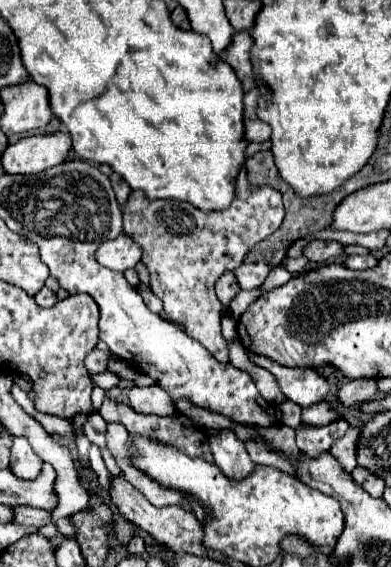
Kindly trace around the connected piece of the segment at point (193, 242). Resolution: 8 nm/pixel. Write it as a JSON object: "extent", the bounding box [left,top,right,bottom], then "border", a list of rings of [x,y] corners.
{"extent":[122,166,284,364],"border":[[[242,166],[238,172],[238,178],[236,178],[236,198],[222,212],[200,212],[192,204],[178,202],[178,200],[148,200],[138,190],[130,194],[128,204],[124,206],[122,212],[124,212],[124,232],[142,246],[142,250],[144,250],[142,262],[150,270],[150,288],[162,300],[168,320],[184,326],[184,332],[190,338],[194,338],[196,342],[200,342],[216,360],[220,360],[224,364],[230,362],[228,342],[220,334],[220,318],[224,314],[224,306],[214,292],[214,284],[220,274],[238,268],[242,264],[246,252],[252,246],[256,246],[260,240],[268,238],[270,234],[274,234],[280,228],[280,224],[284,220],[284,206],[282,206],[280,192],[276,192],[274,188],[268,188],[268,186],[260,186],[260,188],[252,190],[252,186],[248,184],[248,178],[246,178],[246,168]]]}

